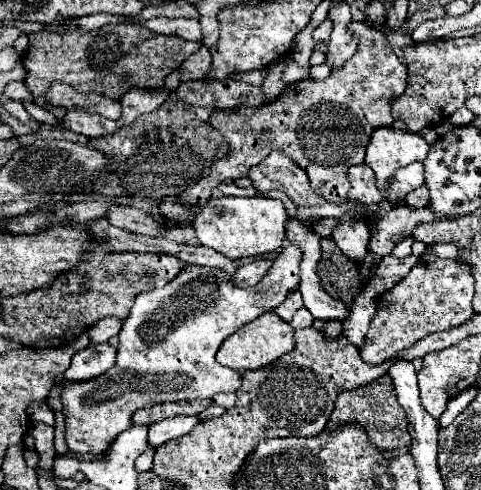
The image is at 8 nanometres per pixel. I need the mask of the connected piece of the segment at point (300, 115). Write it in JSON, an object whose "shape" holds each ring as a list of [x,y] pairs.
{"shape":[[[352,20],[348,30],[358,36],[358,48],[354,56],[348,58],[342,68],[332,70],[326,80],[306,78],[288,84],[282,96],[258,108],[240,106],[236,110],[212,112],[210,126],[228,138],[228,156],[216,160],[212,172],[202,182],[178,196],[180,202],[206,204],[218,182],[244,178],[268,152],[286,150],[286,154],[306,170],[312,188],[320,196],[332,204],[342,204],[350,186],[346,170],[352,164],[364,162],[366,146],[376,128],[392,126],[392,102],[406,90],[406,66],[392,52],[386,34],[360,20]]]}

